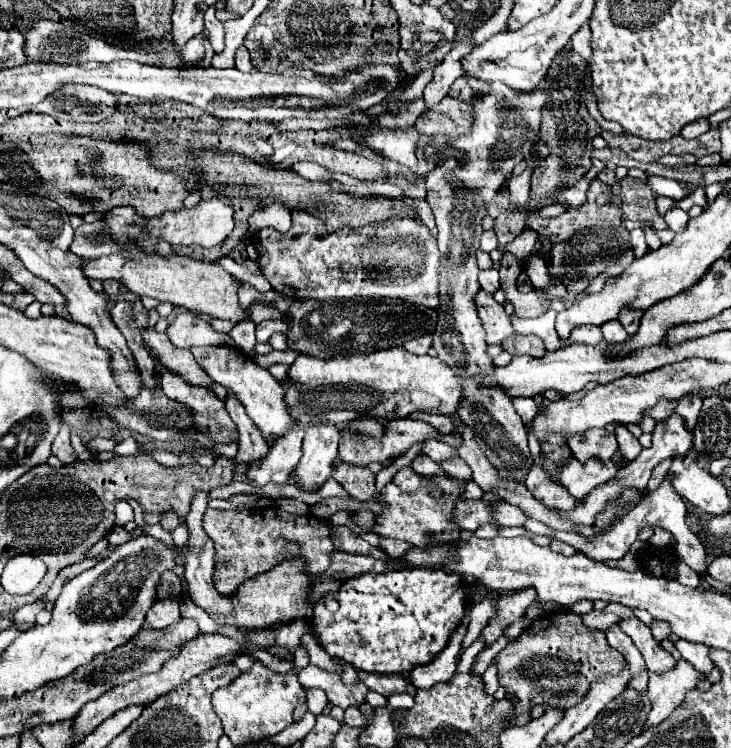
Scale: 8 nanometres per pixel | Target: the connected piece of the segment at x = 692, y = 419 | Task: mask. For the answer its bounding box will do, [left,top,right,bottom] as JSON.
[676,395,702,431]

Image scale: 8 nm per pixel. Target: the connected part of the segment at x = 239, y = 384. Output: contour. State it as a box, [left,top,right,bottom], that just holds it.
[190,347,296,437]

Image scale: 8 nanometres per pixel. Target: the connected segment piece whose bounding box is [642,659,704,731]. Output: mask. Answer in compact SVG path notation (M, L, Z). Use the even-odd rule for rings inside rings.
M680 659L676 669L672 669L670 673L664 673L664 675L650 673L648 697L650 697L652 709L648 713L648 719L642 731L662 723L684 701L684 695L698 685L698 679L704 679L704 675L698 673L684 659Z

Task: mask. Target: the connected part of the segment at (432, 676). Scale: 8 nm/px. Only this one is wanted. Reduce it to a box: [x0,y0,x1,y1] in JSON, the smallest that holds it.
[410,613,468,689]

